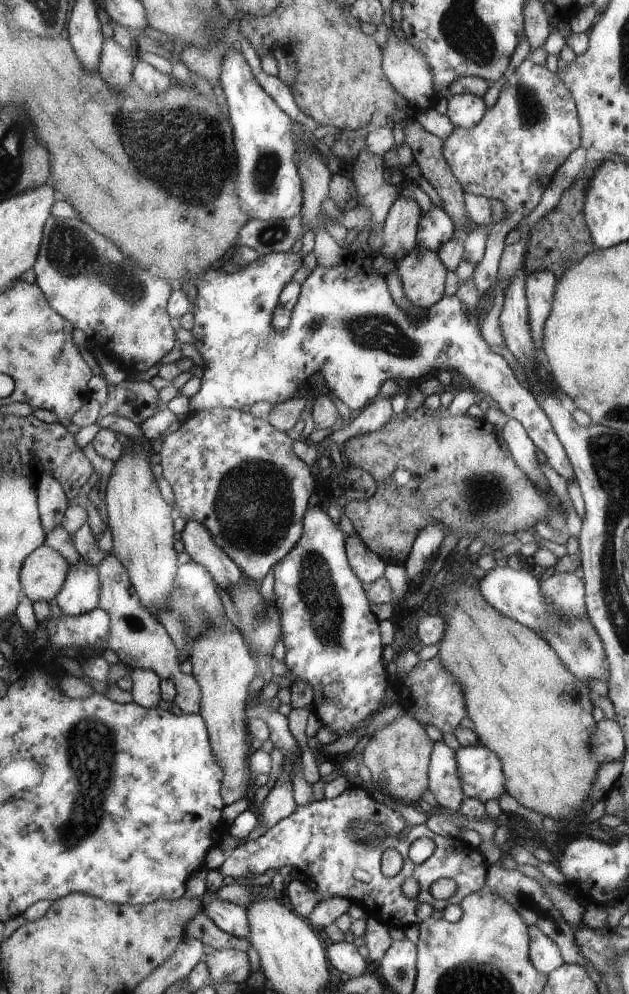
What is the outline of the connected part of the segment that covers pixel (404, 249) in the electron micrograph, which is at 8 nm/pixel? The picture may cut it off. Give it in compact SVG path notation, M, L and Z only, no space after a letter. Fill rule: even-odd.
M398 195L397 199L390 205L384 224L383 244L380 253L384 254L387 260L397 262L406 253L409 253L417 245L417 234L419 229L419 220L422 216L420 205L412 198Z

